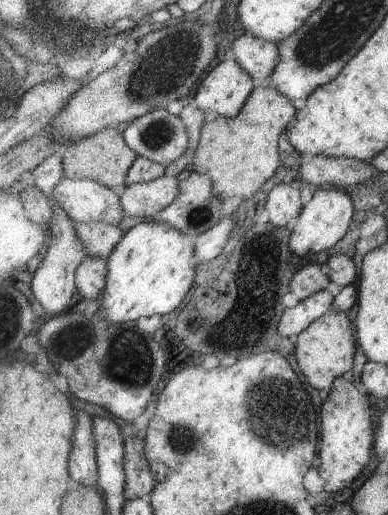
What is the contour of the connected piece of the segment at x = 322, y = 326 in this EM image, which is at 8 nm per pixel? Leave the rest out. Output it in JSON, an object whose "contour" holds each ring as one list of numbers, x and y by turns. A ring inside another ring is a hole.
{"contour":[[348,285,335,296,330,312,318,318,295,339,294,361,299,367,300,374,313,388,324,390,328,394,333,391,333,382,354,368,355,330,352,328,352,322,346,312,352,310,356,306,356,302,359,302,359,289,356,286]]}

